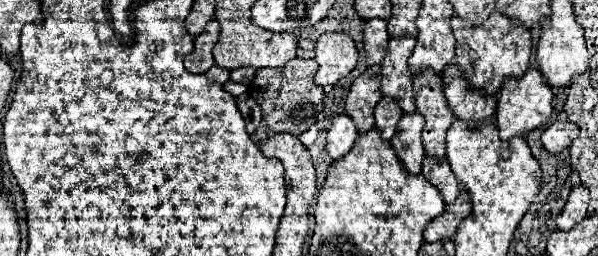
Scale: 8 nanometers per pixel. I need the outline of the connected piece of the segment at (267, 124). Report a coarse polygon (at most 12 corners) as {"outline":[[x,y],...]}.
{"outline":[[317,62],[257,70],[255,140],[301,136],[323,110]]}

